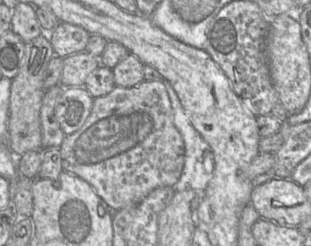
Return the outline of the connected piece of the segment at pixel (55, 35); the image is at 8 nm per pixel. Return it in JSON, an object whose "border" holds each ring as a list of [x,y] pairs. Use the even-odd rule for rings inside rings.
{"border":[[[59,22],[48,36],[54,55],[65,58],[86,51],[91,34],[82,27]]]}

